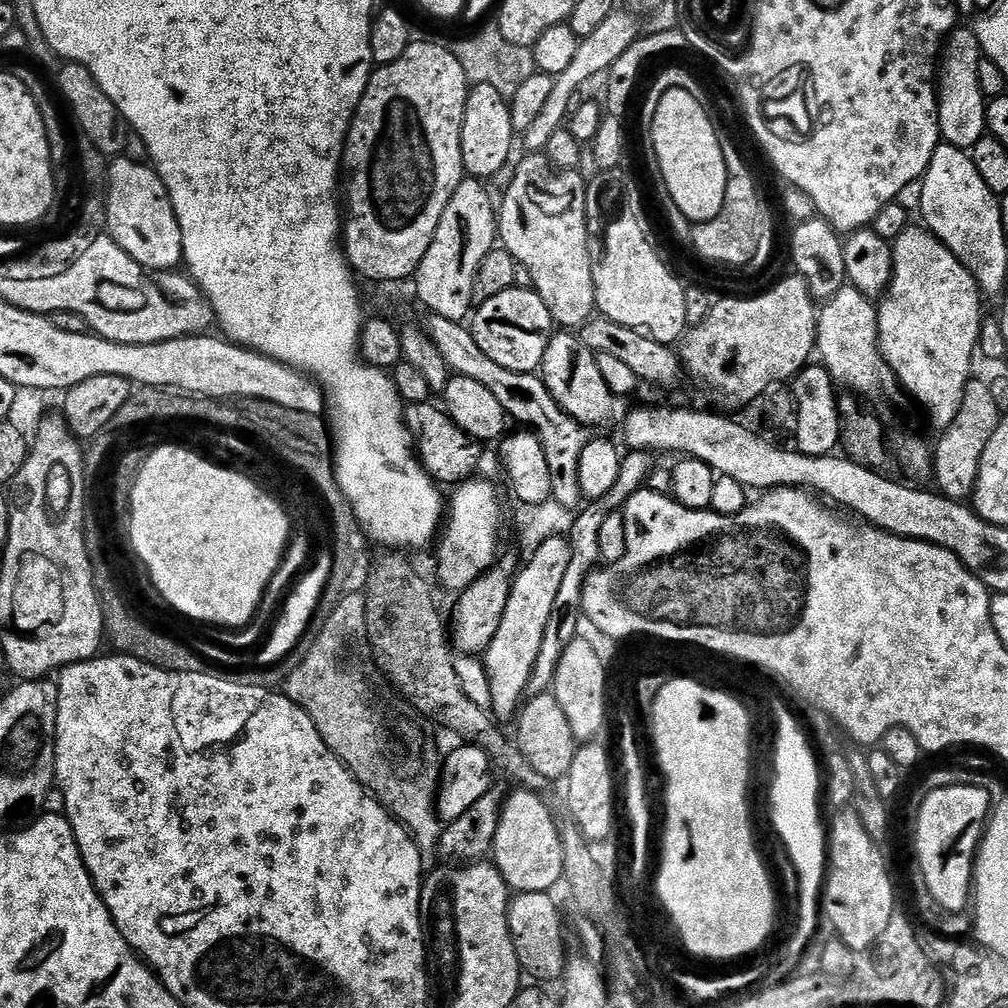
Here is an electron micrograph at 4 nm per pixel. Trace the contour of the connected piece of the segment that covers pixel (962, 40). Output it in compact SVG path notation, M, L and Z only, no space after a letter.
M957 27L950 33L942 48L942 67L938 72L940 102L940 135L943 143L971 150L984 135L985 98L978 86L978 66L982 59L980 43L971 27Z

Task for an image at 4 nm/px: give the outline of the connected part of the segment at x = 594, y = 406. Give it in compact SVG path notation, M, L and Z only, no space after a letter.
M568 330L557 331L546 346L544 361L540 363L538 372L554 402L558 402L558 406L562 406L562 410L566 410L570 418L583 424L585 429L604 428L615 418L618 398L602 379L596 353L588 349L579 335Z

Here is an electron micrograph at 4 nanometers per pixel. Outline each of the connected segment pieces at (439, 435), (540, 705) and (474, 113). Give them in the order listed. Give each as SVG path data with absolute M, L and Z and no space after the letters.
M435 403L410 404L406 408L406 419L409 428L414 433L414 447L420 457L424 469L432 475L437 485L452 484L459 486L466 480L477 475L476 467L480 464L484 452L481 441L463 432L456 423L448 417L443 407Z
M550 690L529 695L523 701L515 720L514 743L525 756L528 766L553 782L563 781L574 762L578 742L574 738L574 730L570 730L570 722L556 695Z
M471 85L462 118L462 162L469 177L484 182L487 176L496 176L507 166L512 156L512 143L518 140L509 101L509 97L498 94L494 86Z

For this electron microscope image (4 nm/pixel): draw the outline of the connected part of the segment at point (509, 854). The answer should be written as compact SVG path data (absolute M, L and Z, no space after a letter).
M523 790L514 792L513 796L507 797L506 807L498 822L491 859L513 893L551 893L552 887L564 879L562 842L555 828L557 817L548 809L543 795Z

